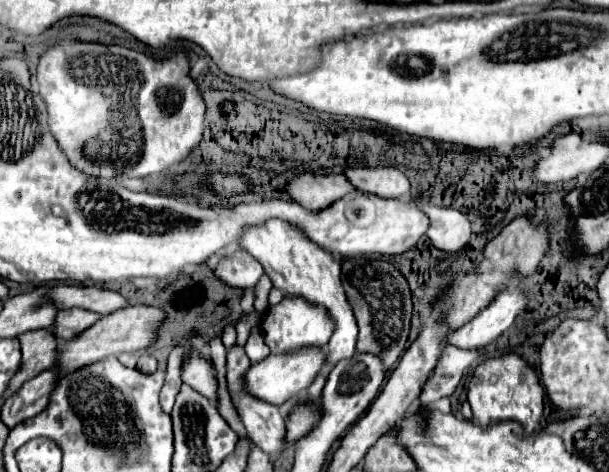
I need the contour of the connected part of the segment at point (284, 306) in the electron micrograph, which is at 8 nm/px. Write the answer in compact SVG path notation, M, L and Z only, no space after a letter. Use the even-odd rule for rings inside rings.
M283 296L283 300L275 306L269 306L261 320L261 328L265 334L265 344L273 354L291 352L303 346L325 346L335 330L335 322L331 322L329 312L321 304L311 304L303 296Z

